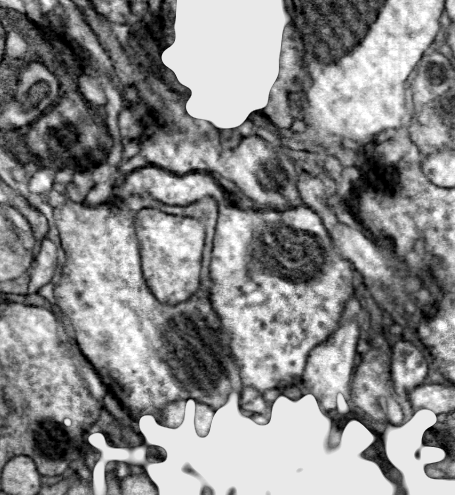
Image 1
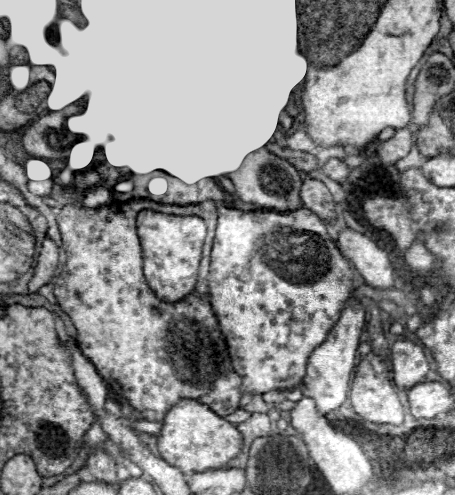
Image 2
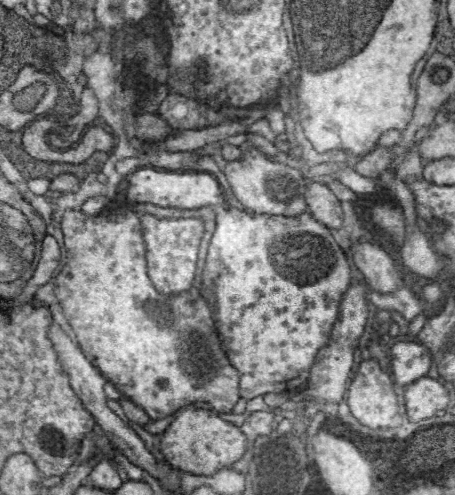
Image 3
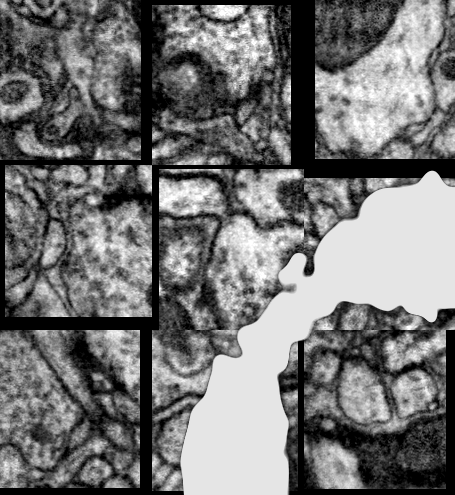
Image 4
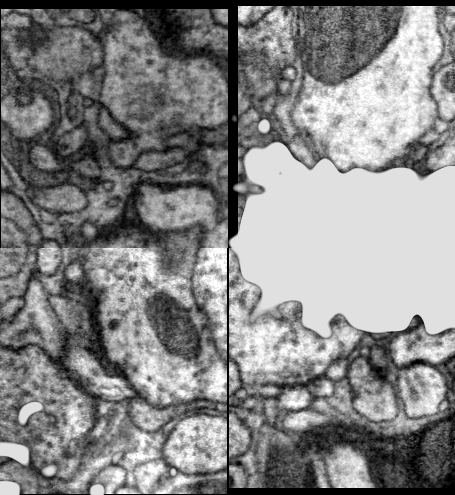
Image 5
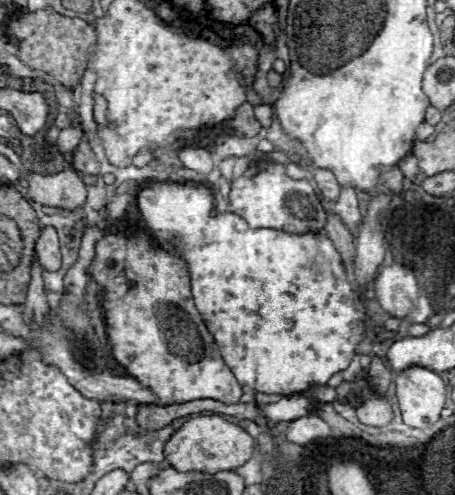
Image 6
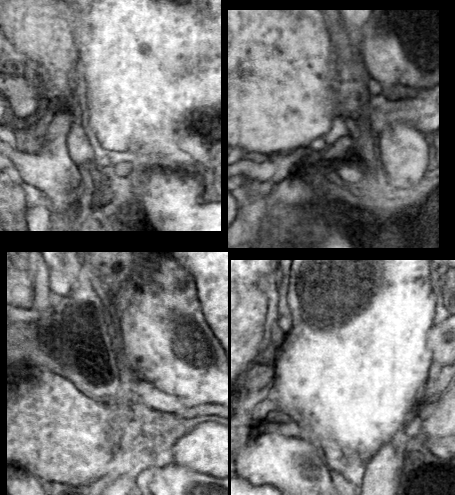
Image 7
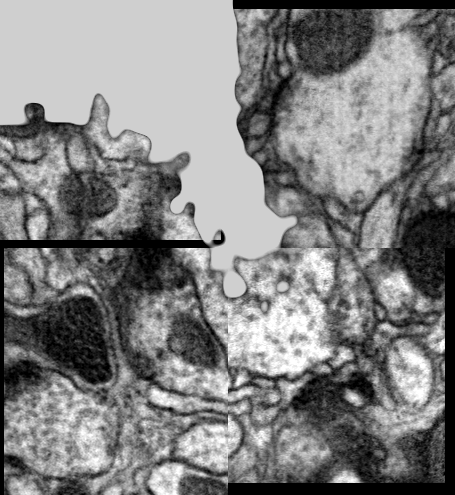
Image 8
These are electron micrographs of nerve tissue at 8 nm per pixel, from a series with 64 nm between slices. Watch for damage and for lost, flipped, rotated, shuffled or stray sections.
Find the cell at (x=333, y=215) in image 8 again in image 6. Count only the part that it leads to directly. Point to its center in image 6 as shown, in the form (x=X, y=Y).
(x=327, y=183)

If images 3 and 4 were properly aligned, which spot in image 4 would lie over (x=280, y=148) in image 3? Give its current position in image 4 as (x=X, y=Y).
(x=267, y=153)

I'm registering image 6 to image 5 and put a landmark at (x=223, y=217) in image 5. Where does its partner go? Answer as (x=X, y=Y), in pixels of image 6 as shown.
(x=222, y=208)

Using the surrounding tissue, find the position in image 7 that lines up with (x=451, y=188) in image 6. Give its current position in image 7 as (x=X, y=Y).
(x=454, y=448)

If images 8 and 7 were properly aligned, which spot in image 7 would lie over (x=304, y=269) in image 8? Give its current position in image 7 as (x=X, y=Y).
(x=298, y=44)

